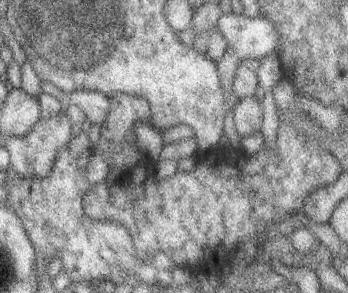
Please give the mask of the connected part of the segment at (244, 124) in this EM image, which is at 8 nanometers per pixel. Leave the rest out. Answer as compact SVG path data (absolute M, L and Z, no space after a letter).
M256 97L242 98L230 111L233 126L239 138L247 137L260 131L262 123L261 103Z

